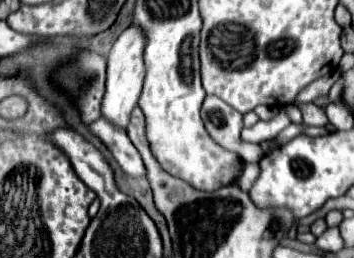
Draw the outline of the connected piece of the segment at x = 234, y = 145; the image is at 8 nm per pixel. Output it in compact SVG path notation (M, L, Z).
M207 95L201 107L201 119L205 123L207 133L215 143L219 143L223 149L239 155L245 163L257 163L263 157L263 149L259 145L247 143L241 139L241 113L229 107L219 97Z

